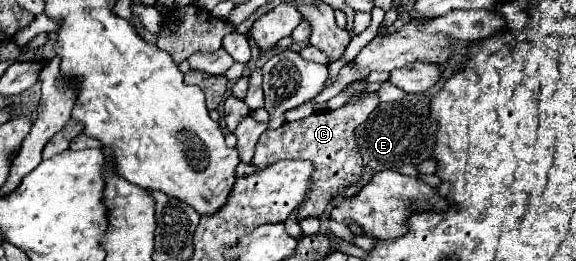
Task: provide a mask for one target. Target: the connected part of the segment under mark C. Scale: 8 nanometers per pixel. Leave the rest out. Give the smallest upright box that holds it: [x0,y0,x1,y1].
[251,94,379,220]

